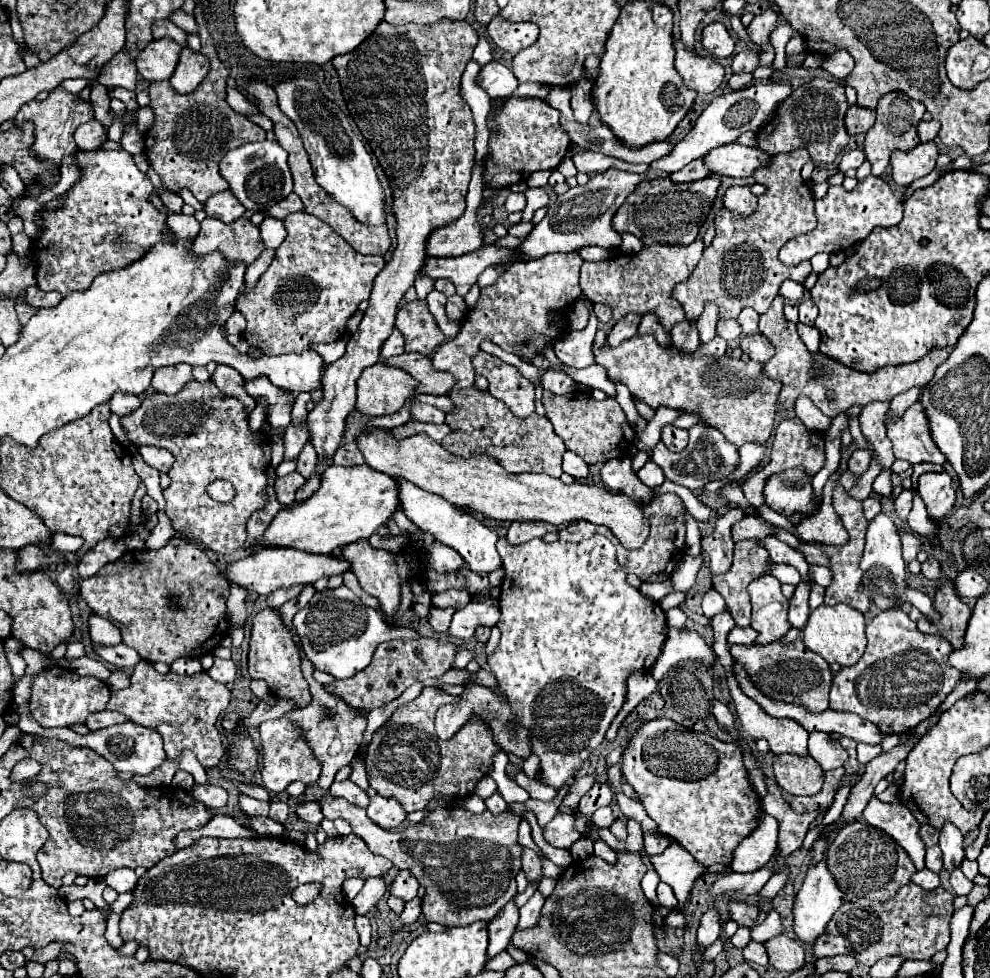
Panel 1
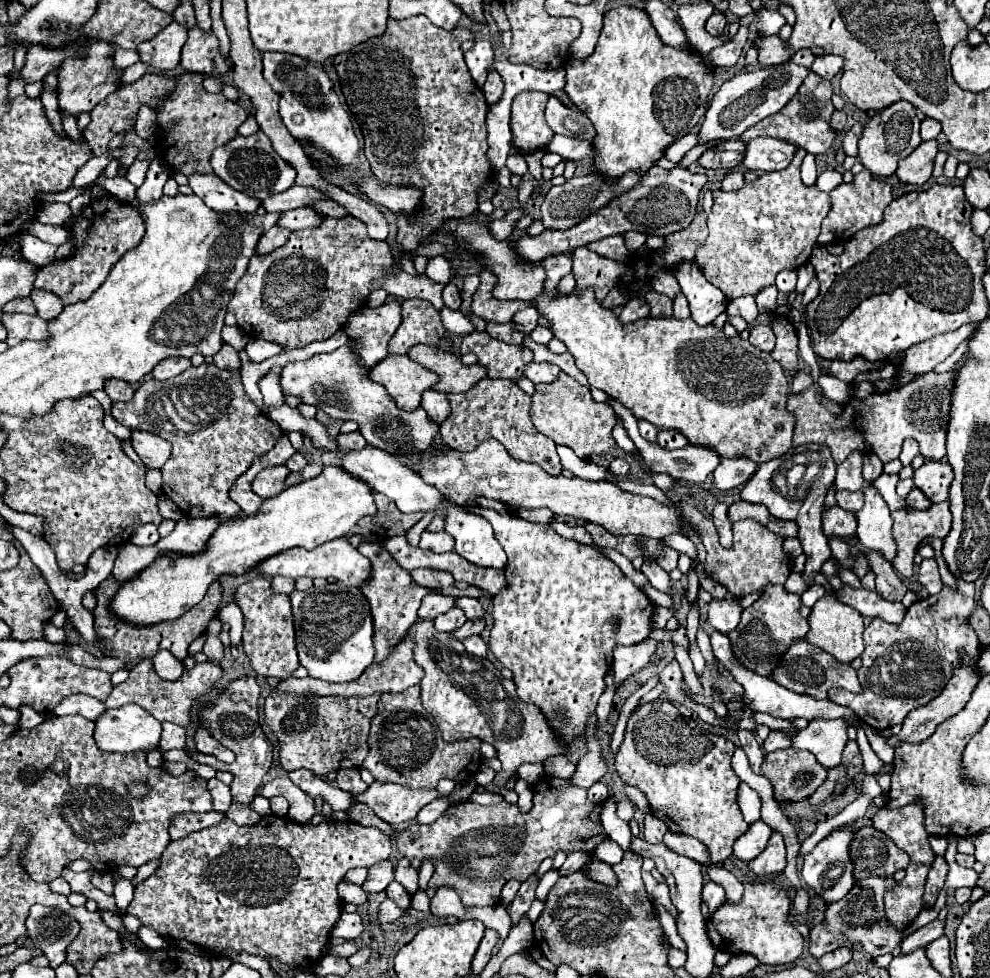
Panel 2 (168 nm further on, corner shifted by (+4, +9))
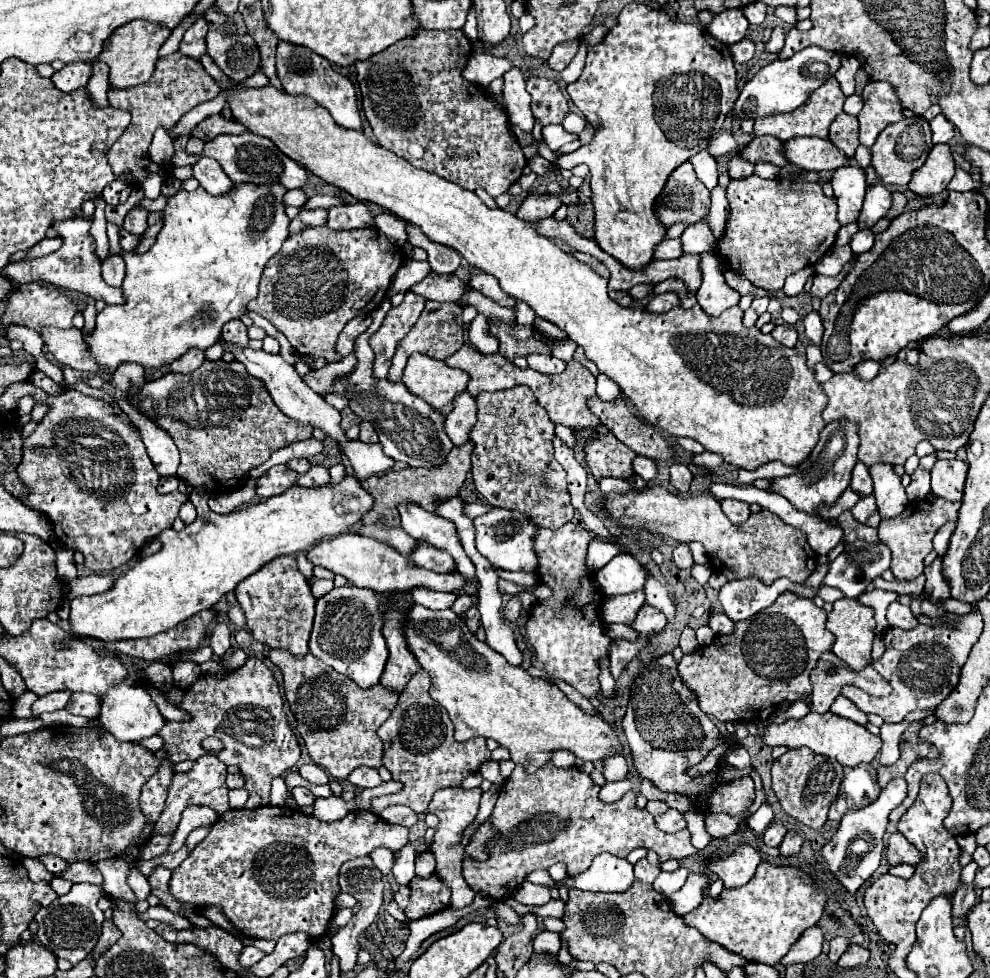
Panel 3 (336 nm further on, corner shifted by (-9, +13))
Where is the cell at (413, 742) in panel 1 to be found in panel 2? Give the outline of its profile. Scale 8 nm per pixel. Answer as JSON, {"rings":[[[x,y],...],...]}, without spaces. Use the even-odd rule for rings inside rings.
{"rings":[[[417,684],[399,694],[381,694],[379,710],[371,720],[369,754],[363,768],[367,768],[375,780],[397,782],[407,788],[435,788],[441,778],[455,782],[471,780],[483,764],[479,752],[481,740],[467,738],[461,742],[445,742],[435,718],[421,706],[419,692],[421,686]]]}

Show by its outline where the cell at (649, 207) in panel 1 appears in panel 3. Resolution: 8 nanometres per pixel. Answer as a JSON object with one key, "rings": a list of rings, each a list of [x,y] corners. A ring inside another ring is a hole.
{"rings":[[[684,162],[676,168],[660,198],[658,198],[658,218],[664,226],[672,226],[676,222],[694,224],[700,222],[710,208],[710,190],[696,178],[690,162]]]}

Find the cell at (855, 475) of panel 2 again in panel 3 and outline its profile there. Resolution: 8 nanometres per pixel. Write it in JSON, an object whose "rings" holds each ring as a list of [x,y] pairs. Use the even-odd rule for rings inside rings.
{"rings":[[[858,462],[854,472],[852,472],[852,482],[850,482],[850,488],[854,492],[860,492],[860,496],[868,496],[872,494],[872,478],[870,478],[870,472],[866,468],[864,462]]]}

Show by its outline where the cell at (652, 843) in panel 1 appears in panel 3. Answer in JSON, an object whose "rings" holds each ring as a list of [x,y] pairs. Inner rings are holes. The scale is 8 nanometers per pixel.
{"rings":[[[670,808],[662,816],[656,818],[656,828],[660,828],[662,832],[678,832],[678,830],[686,828],[686,820],[684,820],[682,812]]]}

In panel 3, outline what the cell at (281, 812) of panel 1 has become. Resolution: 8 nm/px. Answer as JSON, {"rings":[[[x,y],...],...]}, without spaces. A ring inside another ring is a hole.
{"rings":[[[296,788],[296,790],[294,790],[294,798],[296,798],[298,808],[310,806],[310,804],[312,804],[312,800],[316,800],[316,796],[314,796],[310,790],[306,790],[306,788]]]}

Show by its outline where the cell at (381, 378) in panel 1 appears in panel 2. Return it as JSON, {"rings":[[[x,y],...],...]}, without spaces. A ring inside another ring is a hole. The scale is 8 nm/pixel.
{"rings":[[[389,354],[381,364],[369,368],[367,374],[373,382],[381,384],[403,410],[415,410],[423,390],[429,390],[439,380],[435,372],[419,366],[405,354]]]}

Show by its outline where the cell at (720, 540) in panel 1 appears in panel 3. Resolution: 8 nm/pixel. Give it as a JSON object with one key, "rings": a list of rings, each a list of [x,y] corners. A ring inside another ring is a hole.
{"rings":[[[720,500],[724,514],[734,522],[734,524],[742,524],[748,520],[750,516],[750,504],[738,502],[738,500]]]}

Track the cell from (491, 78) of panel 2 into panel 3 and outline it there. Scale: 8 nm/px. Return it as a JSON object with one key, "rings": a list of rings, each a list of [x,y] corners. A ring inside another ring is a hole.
{"rings":[[[512,66],[504,74],[504,100],[508,104],[508,114],[514,126],[522,128],[524,132],[532,132],[534,116],[530,110],[530,94],[526,90],[526,80],[520,72],[520,68]]]}

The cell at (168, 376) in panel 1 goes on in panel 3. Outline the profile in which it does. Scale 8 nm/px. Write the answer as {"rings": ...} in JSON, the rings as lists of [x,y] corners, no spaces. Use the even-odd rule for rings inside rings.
{"rings":[[[192,348],[188,350],[184,356],[180,356],[178,360],[174,360],[170,364],[172,372],[178,372],[178,374],[188,374],[188,372],[194,372],[202,362],[204,362],[204,352],[200,352],[200,348]]]}

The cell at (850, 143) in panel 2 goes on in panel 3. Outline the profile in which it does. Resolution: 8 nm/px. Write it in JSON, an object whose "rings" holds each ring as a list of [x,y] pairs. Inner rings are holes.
{"rings":[[[870,80],[862,90],[862,100],[864,108],[858,114],[860,144],[870,148],[888,124],[900,122],[904,118],[904,108],[900,104],[896,88],[892,88],[886,82]]]}

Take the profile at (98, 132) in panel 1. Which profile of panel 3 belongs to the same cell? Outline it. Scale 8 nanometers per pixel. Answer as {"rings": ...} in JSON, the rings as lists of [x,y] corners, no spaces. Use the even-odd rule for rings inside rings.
{"rings":[[[96,64],[90,76],[90,82],[88,82],[88,92],[90,92],[92,102],[96,102],[98,106],[106,106],[108,104],[106,90],[108,90],[108,66]]]}

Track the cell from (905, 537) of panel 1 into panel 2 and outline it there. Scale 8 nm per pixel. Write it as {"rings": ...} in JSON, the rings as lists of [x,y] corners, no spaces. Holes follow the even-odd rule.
{"rings":[[[949,500],[931,504],[927,510],[913,510],[903,508],[895,510],[893,514],[893,536],[897,540],[897,556],[893,560],[893,566],[897,572],[901,572],[905,578],[913,574],[913,558],[919,542],[923,542],[927,536],[939,536],[945,538],[951,530],[951,510]]]}

